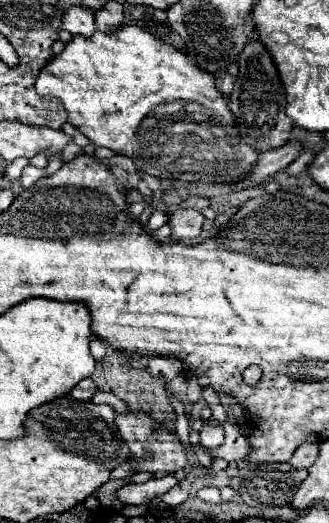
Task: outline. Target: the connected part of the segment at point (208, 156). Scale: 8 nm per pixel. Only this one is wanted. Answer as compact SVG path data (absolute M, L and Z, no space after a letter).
M121 27L117 29L117 33L113 35L105 35L101 31L95 31L95 35L91 39L85 37L73 37L71 43L65 45L63 53L57 55L47 69L43 69L35 81L35 89L39 95L53 95L59 97L65 105L65 111L69 113L69 123L79 129L93 145L99 147L109 147L111 151L115 151L117 155L125 155L129 157L135 167L145 173L145 175L153 175L157 179L177 179L177 181L197 181L197 183L207 183L207 185L217 185L217 183L235 183L235 177L247 177L249 169L253 167L253 163L259 159L261 153L257 153L251 145L241 141L241 135L237 131L237 123L235 117L229 109L229 97L223 95L217 85L215 85L215 77L205 73L203 69L199 69L197 65L193 65L185 53L181 53L179 49L155 39L151 33L143 31L141 27Z

